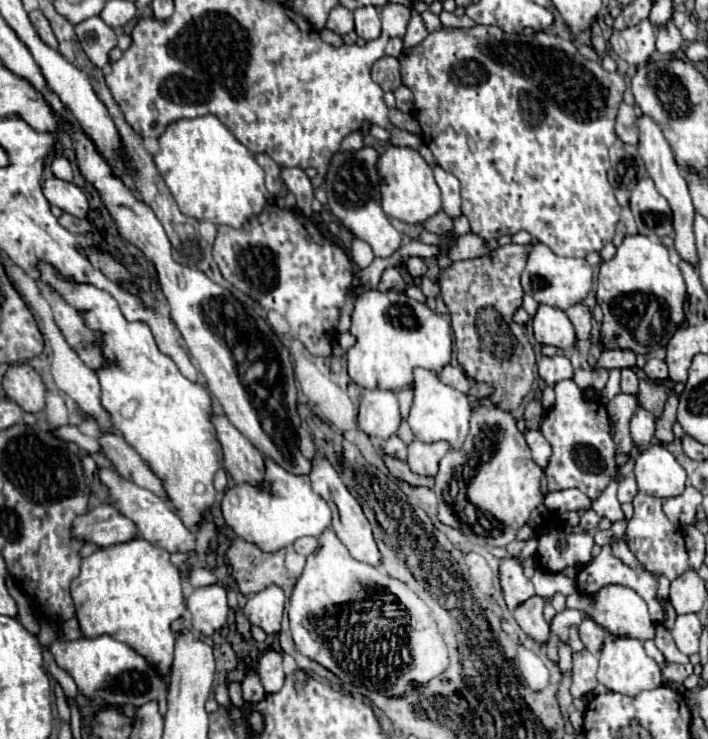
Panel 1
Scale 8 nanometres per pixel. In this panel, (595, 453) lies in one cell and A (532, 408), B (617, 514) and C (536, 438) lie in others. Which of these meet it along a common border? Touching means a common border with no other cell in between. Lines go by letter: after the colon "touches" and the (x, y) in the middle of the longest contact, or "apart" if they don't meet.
A: touches (542, 420)
B: touches (605, 487)
C: touches (550, 447)

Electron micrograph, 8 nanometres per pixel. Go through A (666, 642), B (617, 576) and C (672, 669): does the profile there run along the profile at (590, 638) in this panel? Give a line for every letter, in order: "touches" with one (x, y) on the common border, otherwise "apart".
A: apart
B: apart
C: apart

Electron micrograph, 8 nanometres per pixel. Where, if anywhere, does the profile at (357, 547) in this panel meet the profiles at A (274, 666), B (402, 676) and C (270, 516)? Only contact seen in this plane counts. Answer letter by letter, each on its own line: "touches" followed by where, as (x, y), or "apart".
A: apart
B: touches (349, 551)
C: touches (321, 498)

